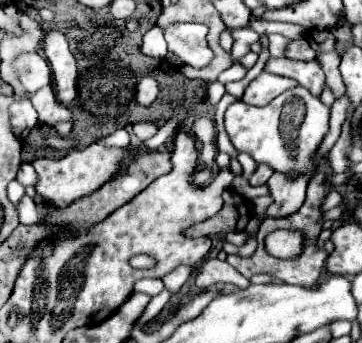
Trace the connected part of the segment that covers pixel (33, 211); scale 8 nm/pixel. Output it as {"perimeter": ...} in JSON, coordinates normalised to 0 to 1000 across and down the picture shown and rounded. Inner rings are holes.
{"perimeter":[[[69,569],[44,601],[58,653],[127,650],[130,612],[108,606],[91,580]]]}

